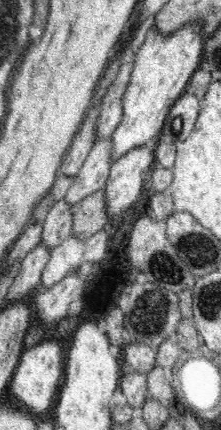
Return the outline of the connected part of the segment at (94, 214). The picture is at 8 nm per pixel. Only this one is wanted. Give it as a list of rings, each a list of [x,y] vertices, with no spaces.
[[[103,190],[96,191],[73,204],[71,212],[73,212],[71,235],[82,240],[95,235],[101,229],[111,231],[117,225],[117,221],[111,223],[109,216],[107,216],[105,192]]]

